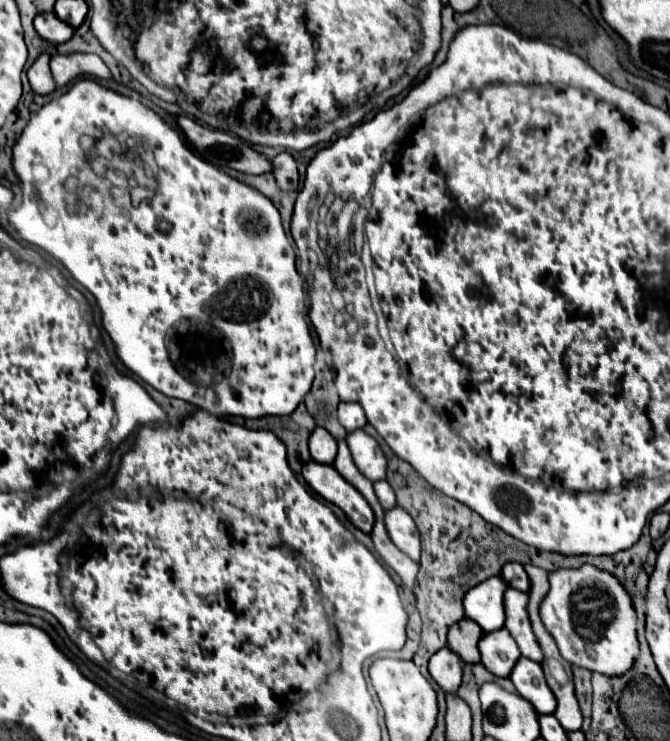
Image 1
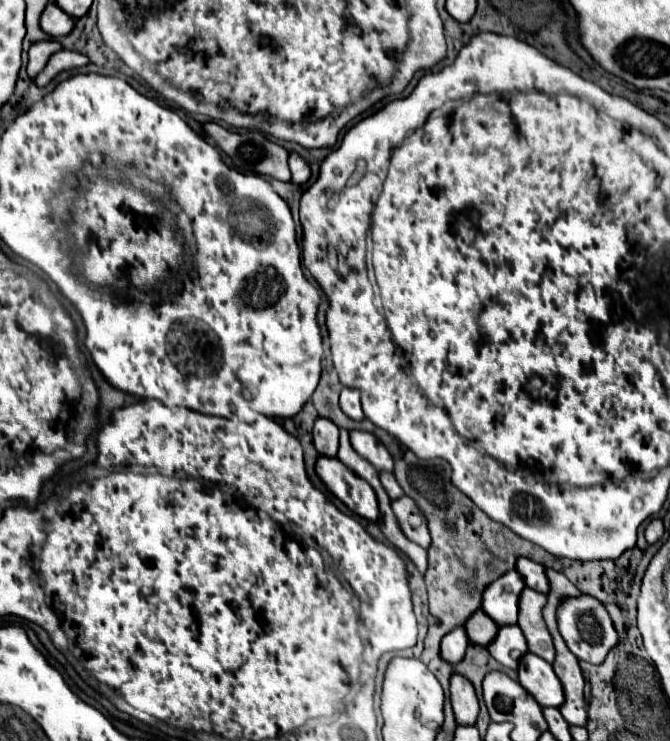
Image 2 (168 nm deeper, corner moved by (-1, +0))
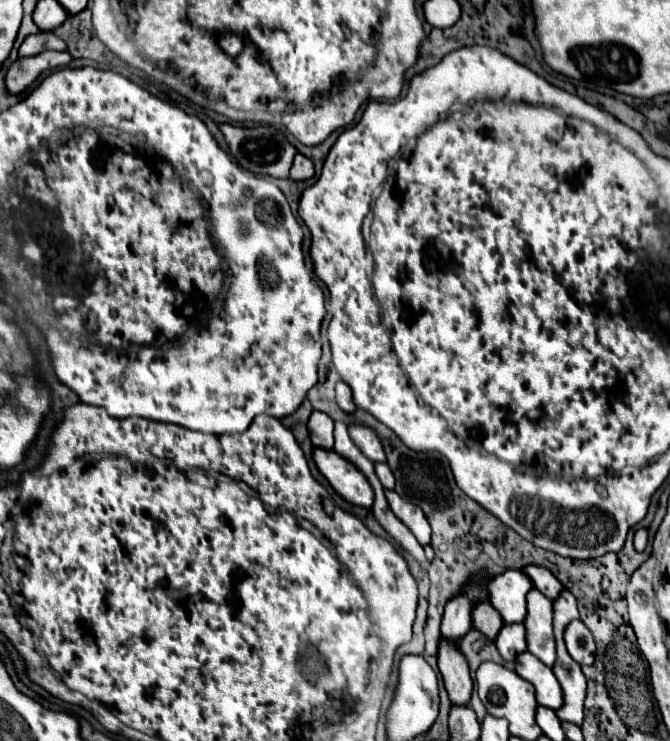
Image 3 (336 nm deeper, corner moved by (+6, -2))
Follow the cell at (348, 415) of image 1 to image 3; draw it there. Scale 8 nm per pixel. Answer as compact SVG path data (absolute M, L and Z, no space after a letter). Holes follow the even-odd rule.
M339 381L337 387L335 387L335 393L337 393L337 403L343 411L347 413L353 413L355 411L355 403L353 403L353 397L351 397L351 389L347 383Z

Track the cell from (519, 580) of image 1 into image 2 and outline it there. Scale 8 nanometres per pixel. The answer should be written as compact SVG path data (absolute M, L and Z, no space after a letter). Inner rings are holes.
M518 559L516 571L522 575L522 579L526 579L526 585L530 589L548 593L548 579L546 579L546 573L544 573L542 565L538 565L530 559Z

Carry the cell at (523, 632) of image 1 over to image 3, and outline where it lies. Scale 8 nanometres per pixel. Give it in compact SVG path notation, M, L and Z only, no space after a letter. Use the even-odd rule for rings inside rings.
M531 589L527 595L527 649L545 665L555 663L555 635L553 635L553 601L541 591Z

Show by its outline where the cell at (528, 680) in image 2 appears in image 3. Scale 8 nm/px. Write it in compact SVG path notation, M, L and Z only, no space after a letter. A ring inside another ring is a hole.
M529 651L521 653L517 657L515 671L535 687L539 705L545 705L555 711L563 705L563 693L561 693L557 677L553 675L551 667L541 663L535 655L531 655Z

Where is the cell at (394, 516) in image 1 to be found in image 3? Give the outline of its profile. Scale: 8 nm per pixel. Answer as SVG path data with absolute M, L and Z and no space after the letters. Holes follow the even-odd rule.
M385 491L385 495L387 495L391 511L411 529L411 533L417 537L417 541L421 545L427 545L431 541L431 527L425 519L423 511L417 505L403 501L395 491Z

